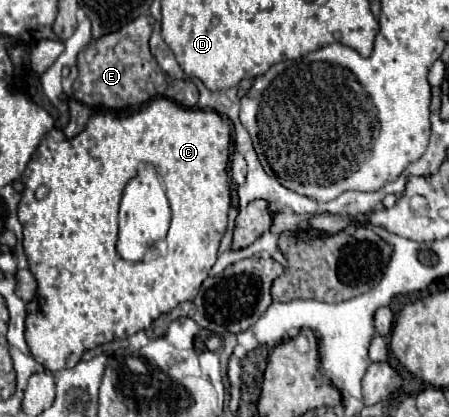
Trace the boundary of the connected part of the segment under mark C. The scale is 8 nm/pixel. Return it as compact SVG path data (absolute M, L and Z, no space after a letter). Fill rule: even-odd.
M155 98L151 102L147 102L145 106L139 108L141 112L129 112L129 114L113 114L113 112L101 112L101 114L95 114L89 118L87 122L87 128L75 136L73 140L67 140L65 134L57 128L53 128L41 142L41 146L37 148L35 156L31 158L31 162L27 164L25 172L23 172L23 184L25 184L25 190L23 190L23 196L21 196L21 202L19 202L19 222L23 224L23 246L25 246L25 252L27 252L27 258L29 258L29 268L31 272L35 274L37 278L37 284L39 284L39 290L37 290L37 296L45 298L45 306L43 308L37 308L37 300L31 300L27 310L29 310L29 318L27 318L27 344L29 344L29 350L33 354L33 358L43 364L47 370L55 372L55 370L65 370L65 368L71 368L79 362L79 358L83 356L83 352L99 346L99 344L107 344L111 340L117 340L117 338L127 338L139 330L147 330L151 326L151 322L155 318L159 318L159 314L165 314L169 310L173 310L175 306L179 306L181 302L187 302L191 298L195 298L195 294L199 292L199 286L201 282L207 278L211 266L215 264L217 260L217 248L219 248L219 240L223 236L223 232L227 230L227 210L229 210L229 204L231 204L231 198L229 198L229 174L227 174L227 164L229 164L229 146L231 146L231 124L227 120L223 120L215 110L199 110L199 108L183 108L167 98ZM139 162L151 162L153 166L159 168L161 176L163 176L163 182L167 184L167 198L169 198L169 204L171 204L171 212L173 212L173 220L171 220L171 228L169 228L169 248L167 248L167 254L165 256L159 256L159 258L153 258L153 260L143 260L143 262L137 262L137 264L131 264L131 262L123 262L115 250L115 234L117 234L117 214L119 214L119 194L123 194L123 186L127 184L127 178L133 178L135 176L135 170L137 170L137 164ZM45 184L49 186L49 196L37 200L35 198L35 190Z

